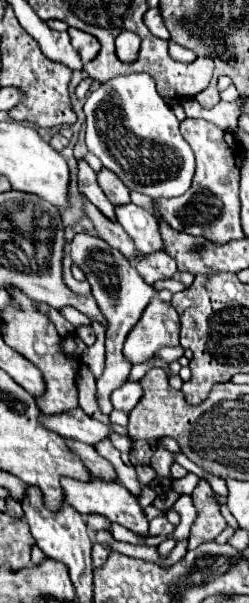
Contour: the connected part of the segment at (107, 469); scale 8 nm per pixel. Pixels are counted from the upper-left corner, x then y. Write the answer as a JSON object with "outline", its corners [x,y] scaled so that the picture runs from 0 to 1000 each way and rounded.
{"outline":[[[253,726],[253,730],[269,736],[269,743],[285,743],[325,760],[325,766],[357,776],[357,783],[373,789],[398,789],[398,793],[422,793],[422,796],[462,796],[462,779],[446,776],[446,769],[430,769],[422,760],[406,760],[382,750],[382,743],[349,740],[349,736],[317,736],[301,730],[269,730],[269,726]]]}

